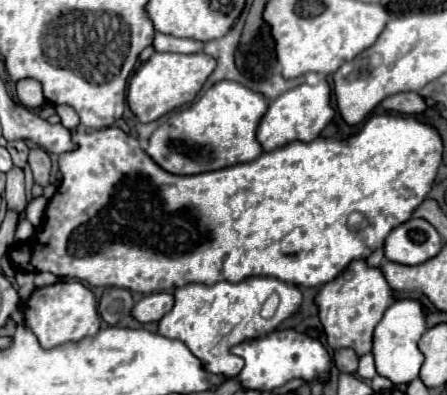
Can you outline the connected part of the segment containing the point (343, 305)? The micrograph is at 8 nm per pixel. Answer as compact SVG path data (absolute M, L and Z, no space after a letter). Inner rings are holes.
M364 261L350 263L350 267L338 279L326 283L316 297L320 309L320 323L324 327L328 345L334 351L350 347L358 355L370 353L374 327L378 325L386 307L390 307L392 301L394 301L394 291L390 291L380 269L368 267Z

